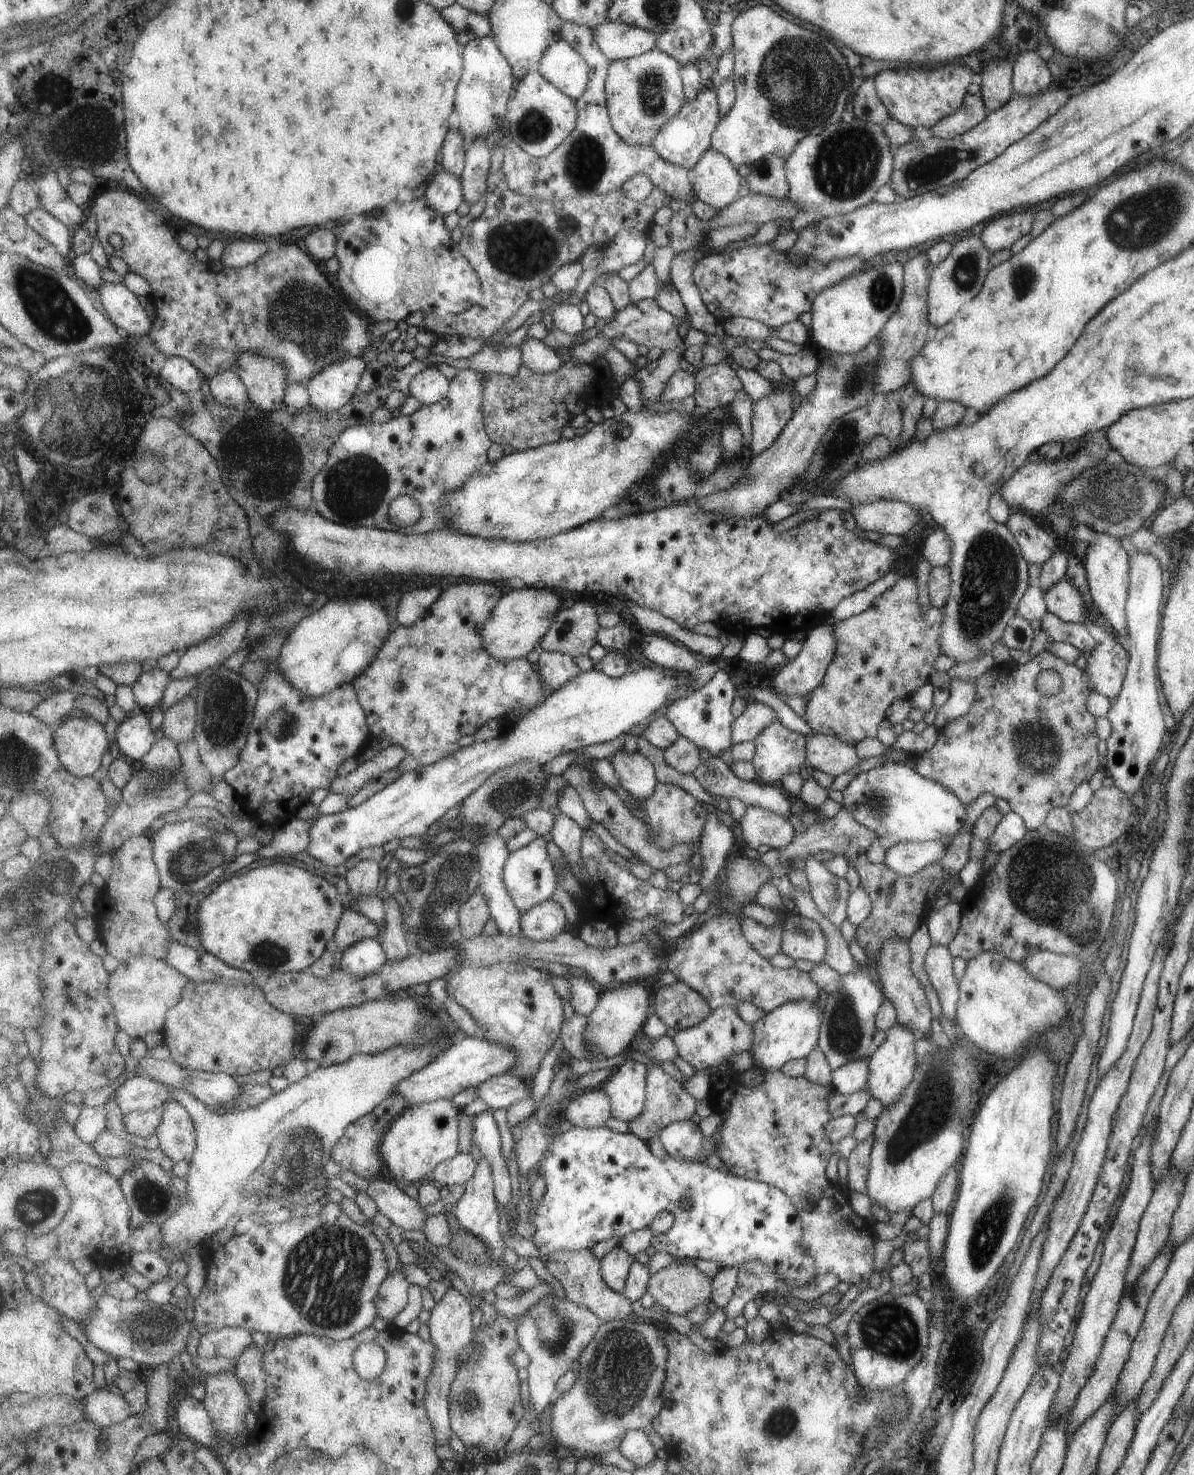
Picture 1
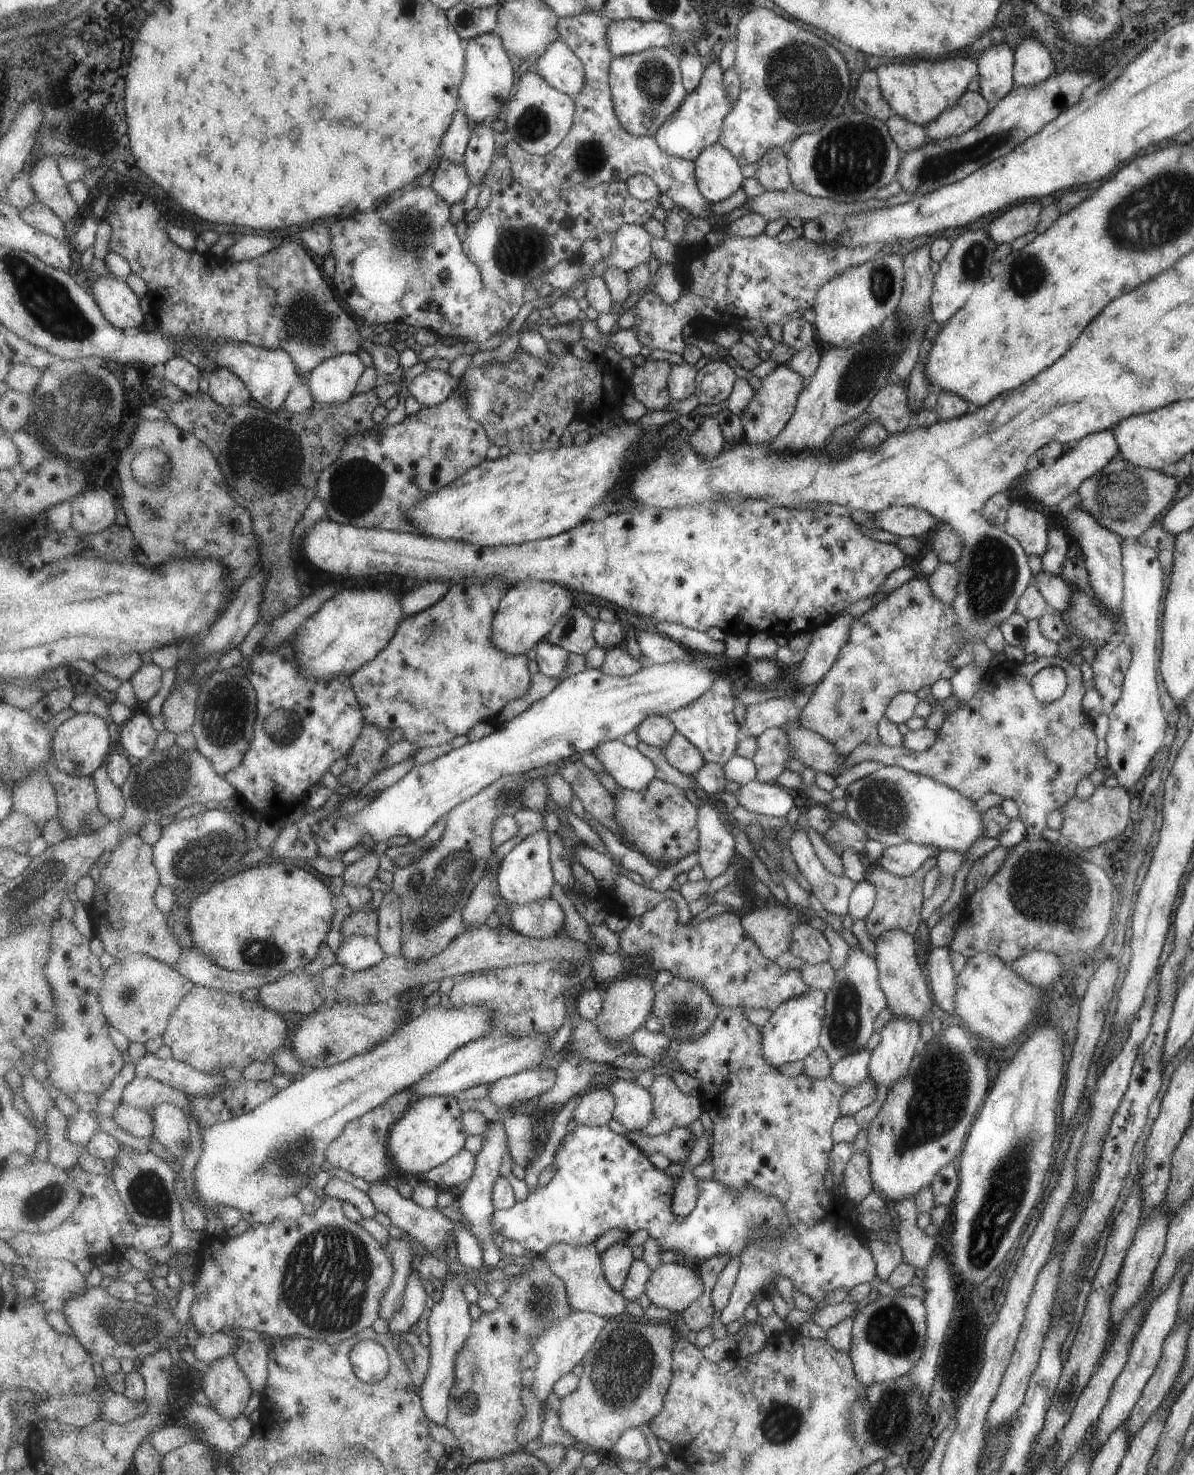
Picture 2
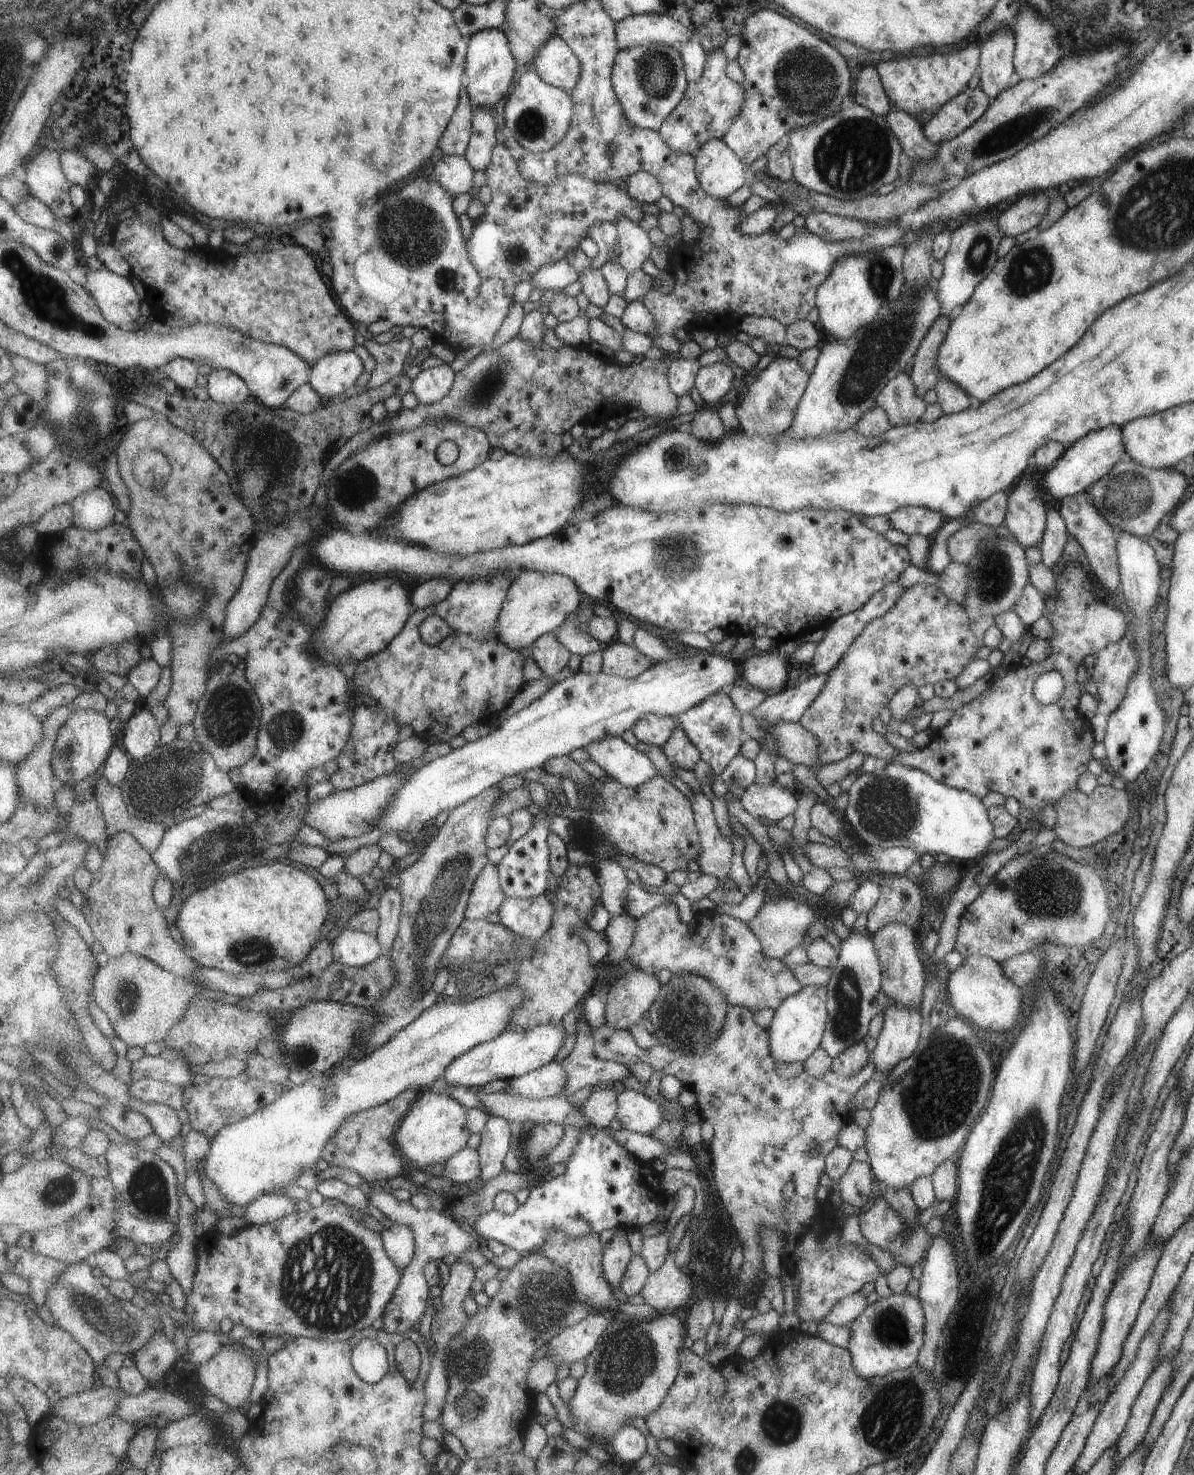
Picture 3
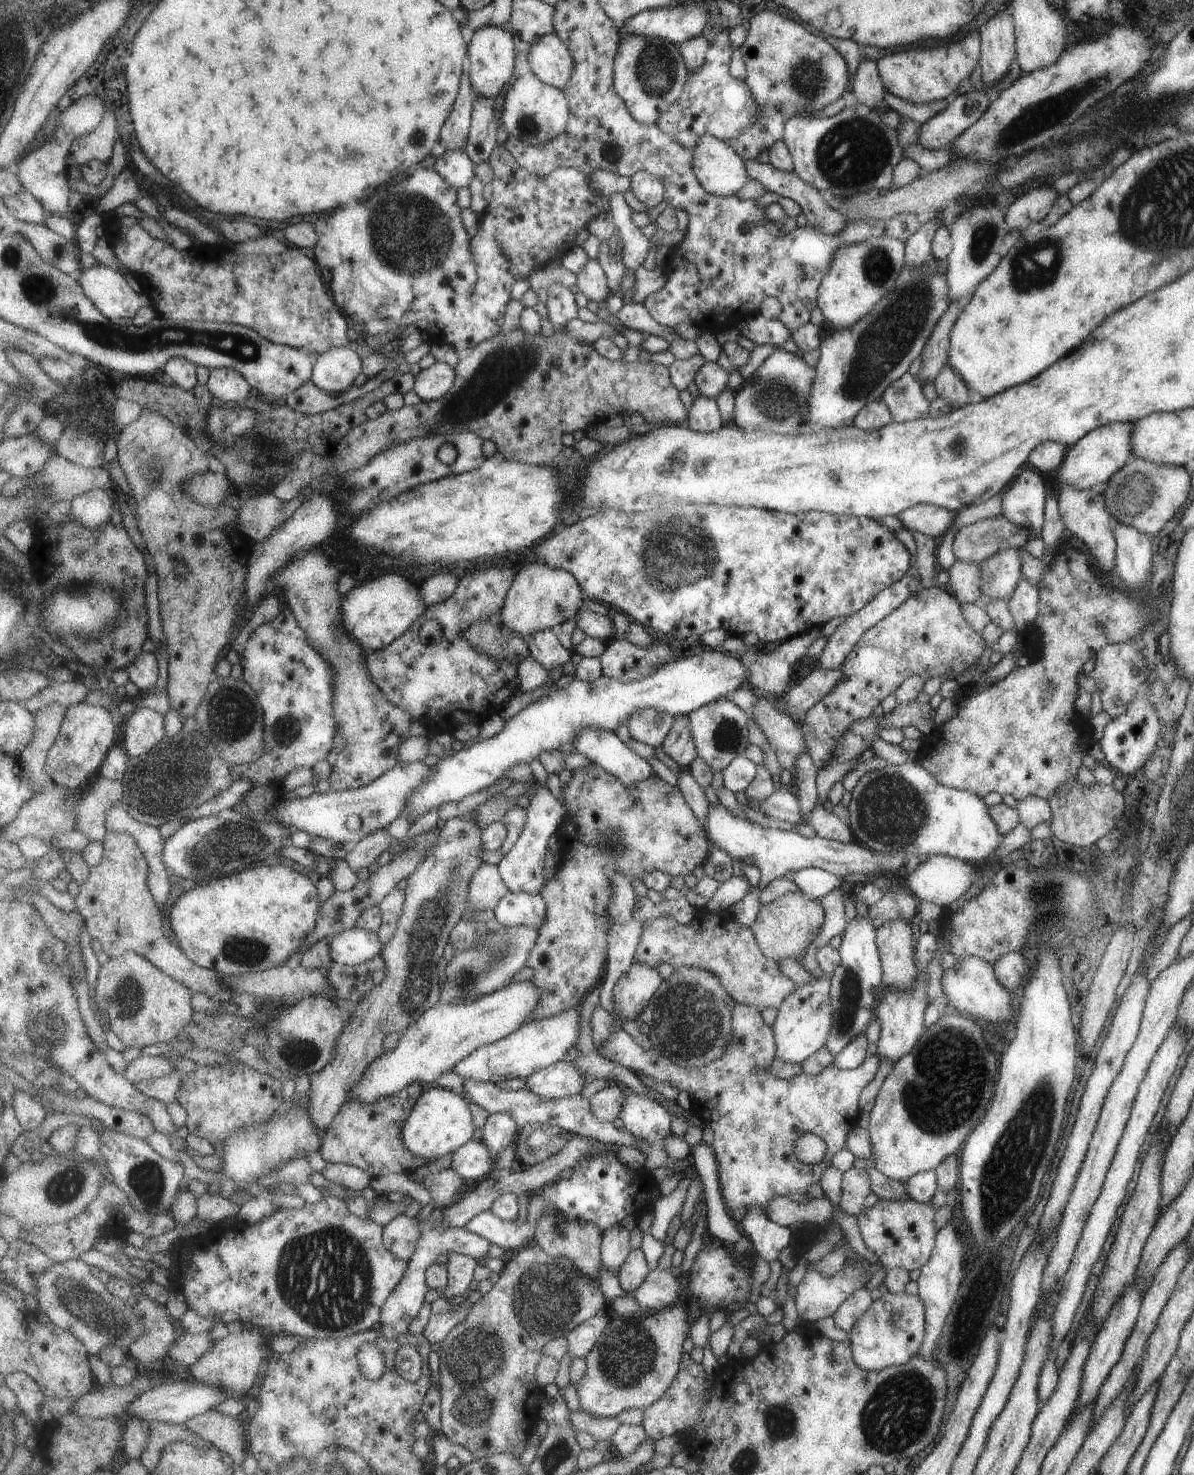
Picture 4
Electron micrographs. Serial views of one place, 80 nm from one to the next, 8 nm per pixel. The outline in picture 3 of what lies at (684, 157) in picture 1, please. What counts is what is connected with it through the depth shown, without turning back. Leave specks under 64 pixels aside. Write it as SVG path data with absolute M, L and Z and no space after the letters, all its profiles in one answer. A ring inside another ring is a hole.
M722 48L713 49L708 54L707 66L699 82L691 82L683 101L671 112L659 134L666 140L667 146L671 146L675 152L691 154L697 157L699 150L713 139L723 139L733 126L735 118L746 102L746 91L743 86L727 74L727 54Z

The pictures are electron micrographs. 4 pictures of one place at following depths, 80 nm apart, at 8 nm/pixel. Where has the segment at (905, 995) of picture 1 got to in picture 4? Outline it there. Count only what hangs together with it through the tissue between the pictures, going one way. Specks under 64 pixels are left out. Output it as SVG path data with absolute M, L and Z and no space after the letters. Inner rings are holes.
M907 921L883 922L875 929L875 942L882 966L882 987L909 990L915 982L917 968L913 952L913 932Z

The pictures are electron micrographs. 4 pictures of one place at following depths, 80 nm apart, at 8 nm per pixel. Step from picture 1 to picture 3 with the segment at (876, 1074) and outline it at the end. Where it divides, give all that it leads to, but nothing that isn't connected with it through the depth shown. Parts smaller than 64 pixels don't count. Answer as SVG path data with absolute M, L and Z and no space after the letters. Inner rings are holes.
M890 1002L882 1012L885 1012L882 1028L876 1037L877 1045L870 1053L870 1058L875 1072L887 1074L916 1050L921 1016L917 1008L907 1008Z

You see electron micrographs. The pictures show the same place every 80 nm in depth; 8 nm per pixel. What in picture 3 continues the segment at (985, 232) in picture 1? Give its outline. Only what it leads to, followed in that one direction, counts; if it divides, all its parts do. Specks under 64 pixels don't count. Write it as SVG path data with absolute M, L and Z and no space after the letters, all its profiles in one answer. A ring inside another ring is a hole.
M1031 193L1017 202L1013 202L1007 210L1003 210L995 222L1003 237L1015 237L1037 226L1045 215L1048 198L1045 194Z

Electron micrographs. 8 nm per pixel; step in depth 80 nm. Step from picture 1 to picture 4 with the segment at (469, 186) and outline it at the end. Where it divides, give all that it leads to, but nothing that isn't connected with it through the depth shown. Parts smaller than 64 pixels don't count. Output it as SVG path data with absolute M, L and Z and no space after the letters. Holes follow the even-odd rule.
M478 96L472 113L472 128L465 151L475 165L490 161L497 147L499 120L495 114L492 98Z

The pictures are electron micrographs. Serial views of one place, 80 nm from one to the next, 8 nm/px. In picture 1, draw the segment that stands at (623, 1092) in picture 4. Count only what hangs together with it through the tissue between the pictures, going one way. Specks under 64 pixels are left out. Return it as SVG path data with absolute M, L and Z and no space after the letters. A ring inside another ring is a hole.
M601 1087L580 1092L568 1104L564 1115L575 1127L605 1127L612 1116L611 1098Z

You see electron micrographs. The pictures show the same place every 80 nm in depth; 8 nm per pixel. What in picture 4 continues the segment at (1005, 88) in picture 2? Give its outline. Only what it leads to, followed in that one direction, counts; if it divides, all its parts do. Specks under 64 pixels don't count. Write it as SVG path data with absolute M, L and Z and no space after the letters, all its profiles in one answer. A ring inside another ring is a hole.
M1003 10L1001 14L997 12L979 28L978 34L981 36L979 68L984 86L993 86L1009 72L1009 64L1015 56L1011 16L1007 10Z

